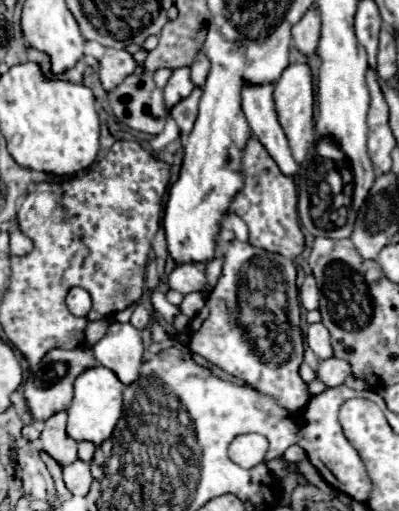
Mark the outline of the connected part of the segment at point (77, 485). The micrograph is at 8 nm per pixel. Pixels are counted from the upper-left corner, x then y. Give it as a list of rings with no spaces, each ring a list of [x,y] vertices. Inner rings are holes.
[[[78,459],[72,465],[64,467],[64,483],[74,495],[88,495],[90,483],[92,483],[90,465]]]

